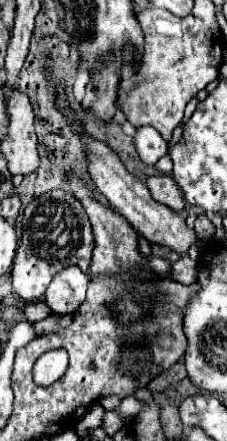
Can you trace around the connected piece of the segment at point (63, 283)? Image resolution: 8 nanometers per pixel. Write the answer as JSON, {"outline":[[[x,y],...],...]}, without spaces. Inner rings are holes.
{"outline":[[[67,267],[53,277],[53,283],[47,287],[45,303],[53,315],[75,313],[79,305],[85,301],[89,279],[79,267]]]}

